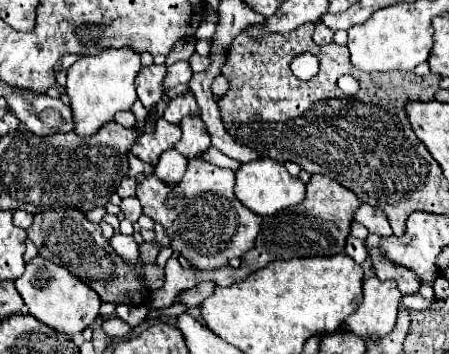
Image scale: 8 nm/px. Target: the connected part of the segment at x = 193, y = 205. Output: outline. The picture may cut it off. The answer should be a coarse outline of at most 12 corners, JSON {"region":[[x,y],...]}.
{"region":[[191,159],[137,185],[175,251],[211,271],[251,251],[261,217],[235,173]]}

